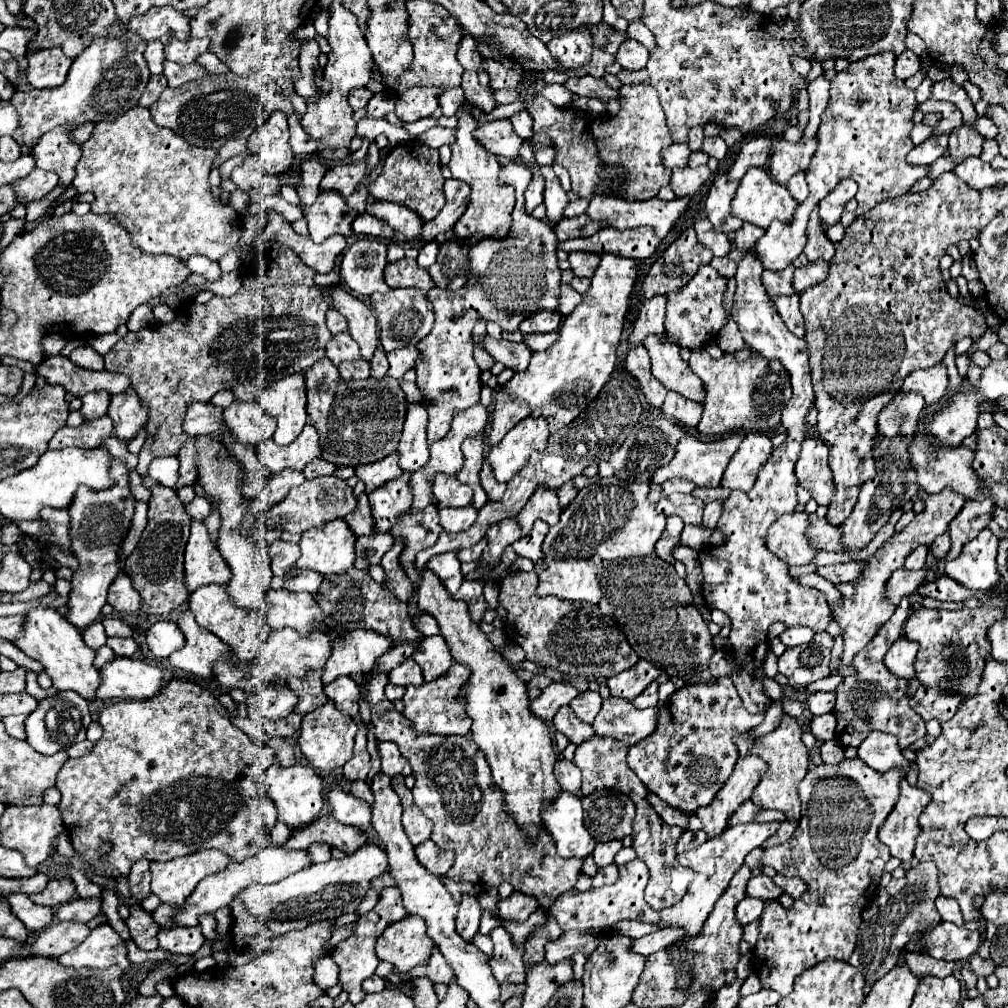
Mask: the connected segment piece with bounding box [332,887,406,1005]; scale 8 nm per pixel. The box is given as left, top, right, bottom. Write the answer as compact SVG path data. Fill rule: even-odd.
M396 887L384 889L384 891L380 893L378 905L376 905L370 913L362 915L362 917L356 921L356 933L334 947L332 959L334 959L334 963L340 967L338 983L340 983L340 987L348 993L348 1001L350 1001L352 1005L358 1005L358 1003L364 999L366 993L364 993L364 989L362 989L360 985L362 985L364 979L368 979L370 975L374 975L374 971L376 971L376 967L378 967L378 963L380 963L380 959L376 957L376 951L374 951L376 939L382 935L382 931L384 931L390 923L400 921L400 919L404 919L404 917L406 917L406 909L404 909L404 905L402 905L402 893L398 893Z

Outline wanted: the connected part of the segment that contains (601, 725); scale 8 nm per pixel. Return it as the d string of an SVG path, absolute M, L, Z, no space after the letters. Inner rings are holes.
M669 680L659 686L659 703L652 709L636 709L630 701L610 697L604 701L596 721L592 723L598 735L608 735L622 741L626 747L640 743L650 737L658 723L658 710L669 696L676 691L675 685Z

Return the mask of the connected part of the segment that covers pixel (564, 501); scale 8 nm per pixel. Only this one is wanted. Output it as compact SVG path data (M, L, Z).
M570 481L570 483L564 483L562 487L558 487L556 489L556 493L558 493L558 501L560 501L560 507L562 509L566 509L574 499L576 499L576 495L578 495L578 489L574 487L574 483Z

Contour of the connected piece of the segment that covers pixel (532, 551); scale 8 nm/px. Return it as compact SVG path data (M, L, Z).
M536 521L534 527L532 527L532 531L530 531L526 537L522 537L520 541L516 541L516 543L512 545L514 551L516 551L518 555L526 557L526 559L532 559L534 563L536 563L538 559L544 559L542 541L544 541L544 537L546 537L546 531L548 531L548 525L546 525L544 521Z

